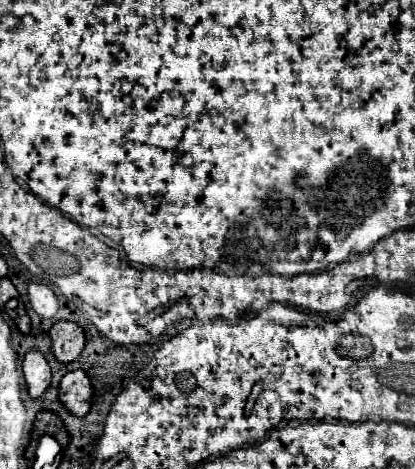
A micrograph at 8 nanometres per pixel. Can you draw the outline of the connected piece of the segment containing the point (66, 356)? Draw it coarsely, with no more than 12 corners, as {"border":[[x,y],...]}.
{"border":[[59,321],[49,329],[59,363],[75,361],[85,347],[77,323]]}

